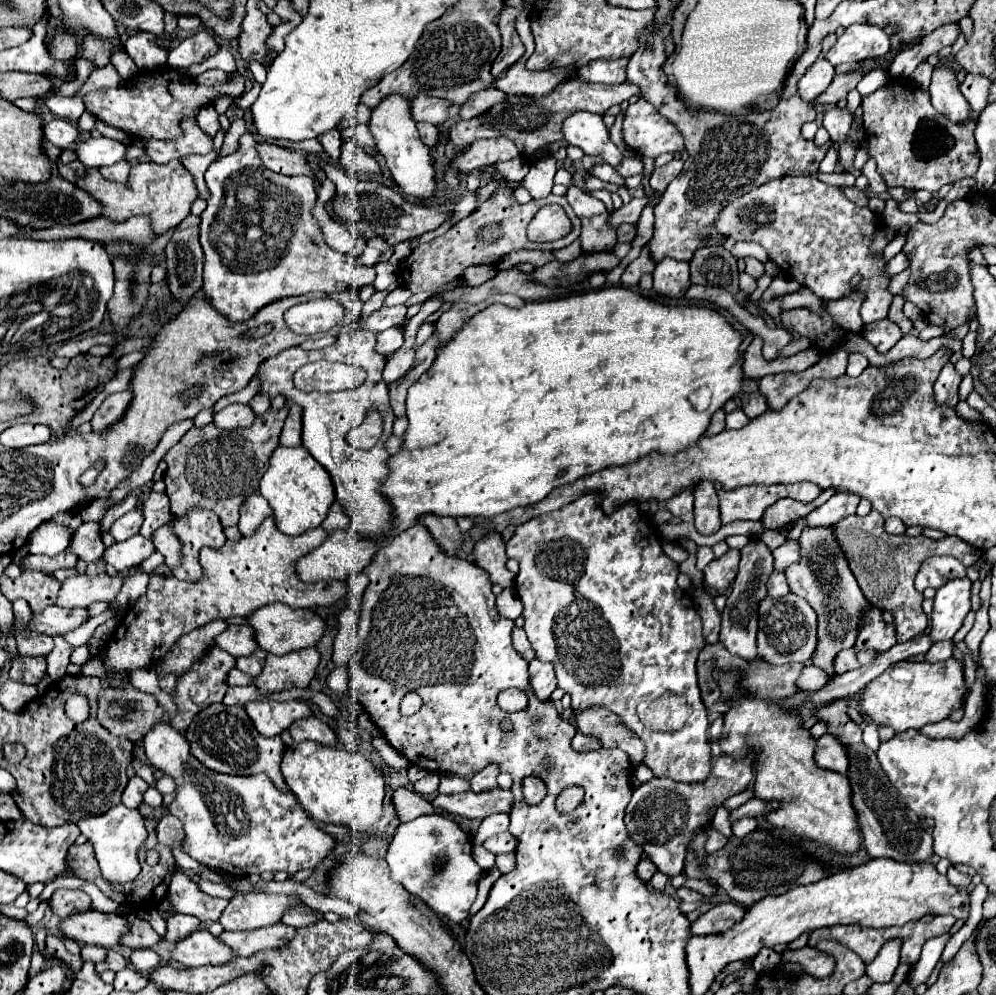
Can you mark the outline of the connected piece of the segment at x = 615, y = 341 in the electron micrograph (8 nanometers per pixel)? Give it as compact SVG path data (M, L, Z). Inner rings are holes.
M605 287L605 289L597 289L597 291L587 291L587 293L577 293L577 295L569 295L569 297L561 297L561 299L549 299L549 301L533 301L533 303L525 303L521 309L509 309L505 305L499 305L499 303L493 303L489 305L487 309L475 313L473 317L469 317L463 327L443 345L437 349L437 357L433 361L433 365L419 377L417 383L413 383L409 387L409 395L407 395L407 419L409 419L409 427L403 435L403 445L407 445L407 449L401 449L399 453L395 453L391 459L387 459L387 469L389 469L389 475L385 479L385 483L381 485L381 493L387 497L387 501L391 503L393 507L393 519L395 519L395 525L393 525L393 531L405 531L409 527L413 527L415 523L419 523L419 519L423 515L439 515L439 517L497 517L513 507L523 507L523 505L529 505L529 503L537 503L541 499L545 499L555 487L561 487L561 485L567 485L583 475L589 475L589 473L595 473L599 469L605 469L605 467L613 467L613 465L627 465L627 463L635 463L639 461L641 457L645 457L647 453L651 451L659 451L663 455L675 455L687 447L693 447L705 433L709 421L711 421L711 415L723 407L725 401L729 401L739 389L741 389L741 377L743 377L743 361L741 361L741 355L739 355L739 345L743 341L743 335L739 331L735 331L721 313L713 311L713 309L707 309L707 307L669 307L669 305L663 305L659 301L653 301L653 299L647 299L647 297L641 297L637 295L635 291L627 289L627 287ZM699 399L707 401L707 407L703 411L699 411Z

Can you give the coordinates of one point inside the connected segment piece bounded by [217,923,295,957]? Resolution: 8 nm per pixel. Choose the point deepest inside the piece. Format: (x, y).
(245, 943)

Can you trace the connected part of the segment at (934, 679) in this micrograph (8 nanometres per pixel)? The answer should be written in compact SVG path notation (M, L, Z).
M947 659L935 665L899 661L895 667L889 667L883 675L873 679L867 689L863 689L859 697L859 709L873 723L893 727L897 733L901 733L947 719L955 709L963 707L965 691L967 683L963 675L963 661Z

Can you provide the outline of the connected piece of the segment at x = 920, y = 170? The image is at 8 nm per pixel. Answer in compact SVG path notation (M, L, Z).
M889 79L881 89L863 97L863 127L867 137L869 155L877 163L877 173L885 179L887 187L907 187L907 189L927 189L939 191L947 183L955 183L963 177L975 177L979 169L979 149L973 137L977 117L969 117L961 123L951 123L941 115L929 101L929 91L919 89L911 79Z

